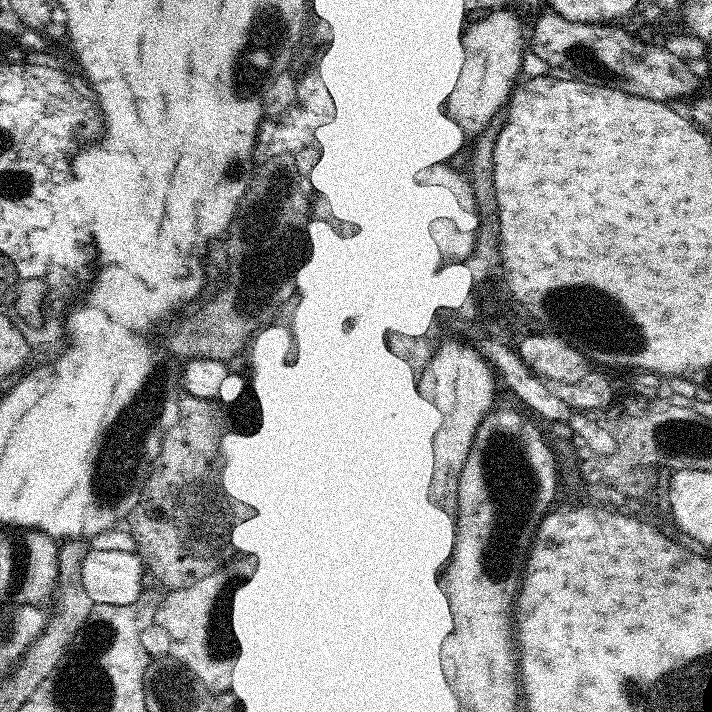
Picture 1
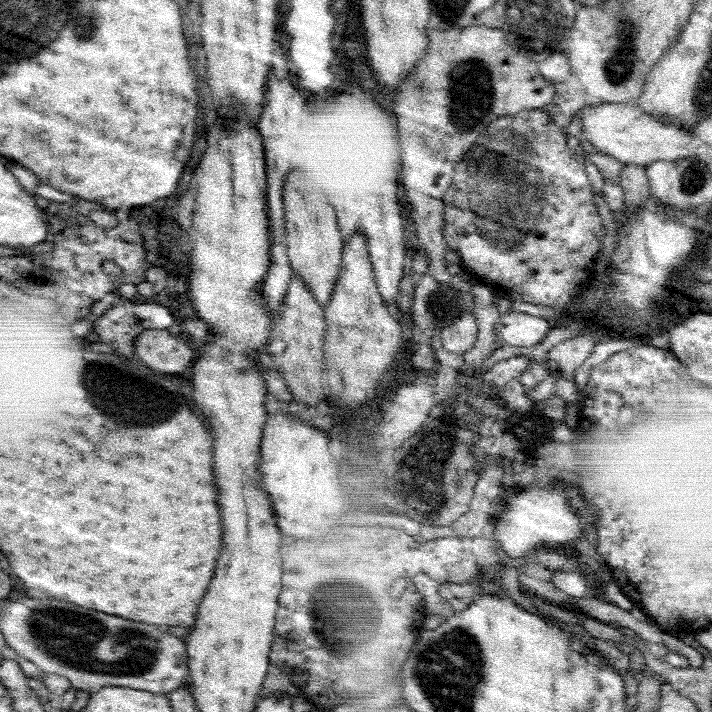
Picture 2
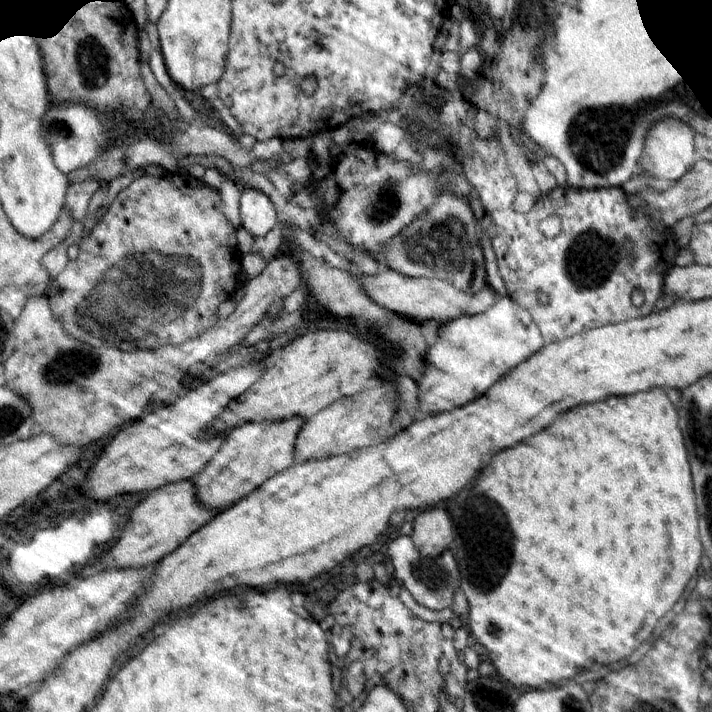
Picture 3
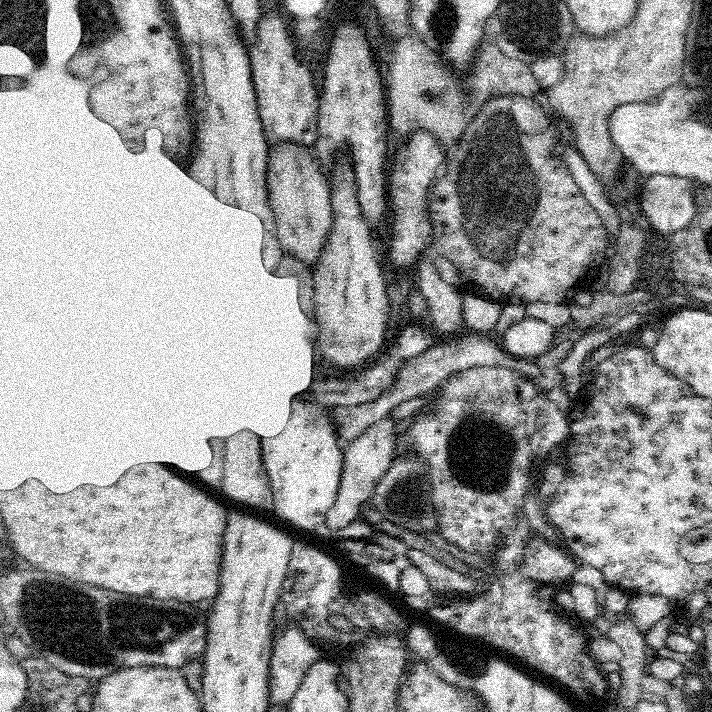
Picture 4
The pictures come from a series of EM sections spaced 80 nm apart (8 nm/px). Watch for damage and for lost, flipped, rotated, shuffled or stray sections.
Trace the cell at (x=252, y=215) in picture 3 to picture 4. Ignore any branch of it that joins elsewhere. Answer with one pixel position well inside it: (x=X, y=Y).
(x=531, y=338)

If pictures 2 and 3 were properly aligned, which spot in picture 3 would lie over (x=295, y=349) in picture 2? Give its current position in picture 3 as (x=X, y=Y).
(x=376, y=414)

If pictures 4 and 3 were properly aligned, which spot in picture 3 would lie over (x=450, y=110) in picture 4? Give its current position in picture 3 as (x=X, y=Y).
(x=88, y=376)

